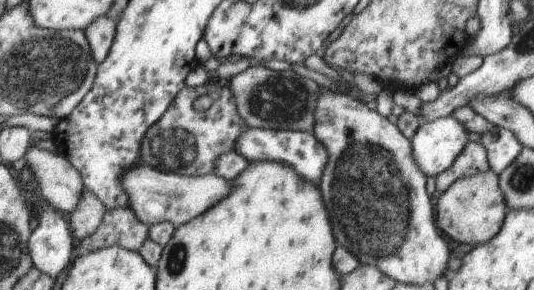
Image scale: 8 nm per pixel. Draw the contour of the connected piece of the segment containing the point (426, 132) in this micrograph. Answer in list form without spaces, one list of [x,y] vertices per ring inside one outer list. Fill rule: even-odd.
[[[450,115],[429,122],[423,121],[410,142],[419,171],[426,178],[437,177],[465,149],[469,143],[469,132],[463,123]]]

